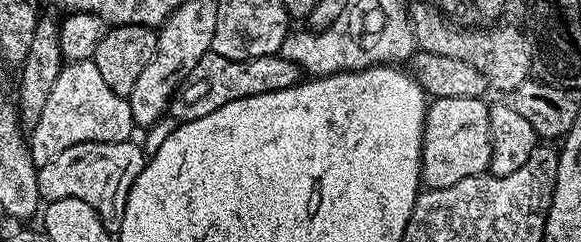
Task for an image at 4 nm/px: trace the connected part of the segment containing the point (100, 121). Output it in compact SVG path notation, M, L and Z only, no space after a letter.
M92 60L68 61L61 69L54 87L46 99L42 110L42 119L30 131L30 152L32 161L38 167L50 163L66 147L78 143L118 143L133 136L134 122L130 103L126 97L114 95L102 79L98 67Z

